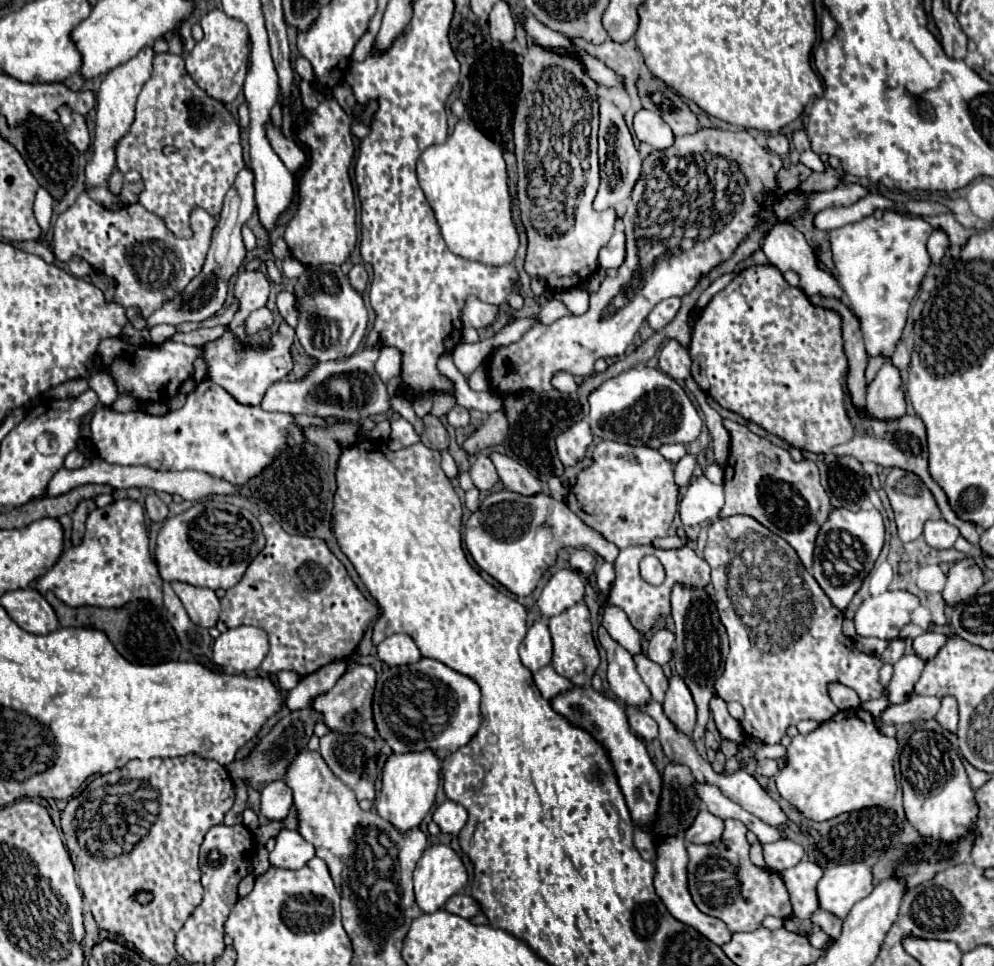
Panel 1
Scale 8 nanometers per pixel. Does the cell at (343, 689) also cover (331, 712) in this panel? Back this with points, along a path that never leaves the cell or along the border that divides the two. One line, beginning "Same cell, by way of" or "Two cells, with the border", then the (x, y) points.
Same cell, by way of (333, 694)

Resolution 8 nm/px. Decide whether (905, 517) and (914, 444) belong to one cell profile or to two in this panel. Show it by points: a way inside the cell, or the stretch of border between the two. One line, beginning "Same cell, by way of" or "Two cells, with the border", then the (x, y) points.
Two cells, with the border (888, 471), (892, 468), (901, 468), (916, 474), (934, 495), (943, 519)

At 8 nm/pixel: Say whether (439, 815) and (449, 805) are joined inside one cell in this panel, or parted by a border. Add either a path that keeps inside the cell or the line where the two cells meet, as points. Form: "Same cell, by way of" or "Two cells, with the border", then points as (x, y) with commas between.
Same cell, by way of (445, 811)

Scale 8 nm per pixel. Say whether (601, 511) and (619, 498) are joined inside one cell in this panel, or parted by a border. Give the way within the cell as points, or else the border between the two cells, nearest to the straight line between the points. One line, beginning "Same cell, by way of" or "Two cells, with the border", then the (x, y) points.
Same cell, by way of (607, 500)

